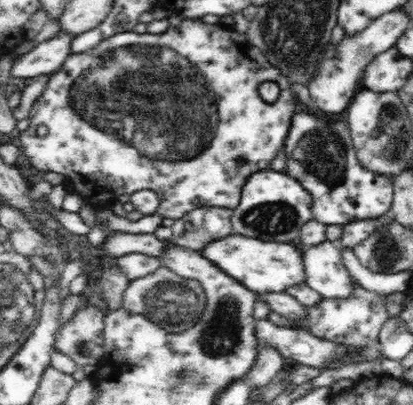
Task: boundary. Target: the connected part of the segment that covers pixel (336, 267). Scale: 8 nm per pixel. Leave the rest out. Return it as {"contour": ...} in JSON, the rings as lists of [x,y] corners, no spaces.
{"contour":[[[322,241],[308,250],[302,250],[306,284],[320,297],[349,297],[351,274],[343,264],[337,243]]]}

